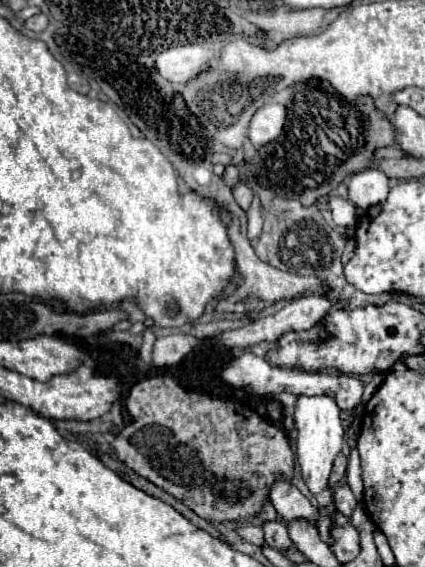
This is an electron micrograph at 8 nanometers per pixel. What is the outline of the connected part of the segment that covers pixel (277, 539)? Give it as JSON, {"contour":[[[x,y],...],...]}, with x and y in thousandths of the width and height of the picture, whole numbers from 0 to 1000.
{"contour":[[[631,921],[621,928],[621,942],[626,942],[626,959],[649,966],[649,970],[678,970],[682,966],[682,945],[668,924],[654,921]]]}

